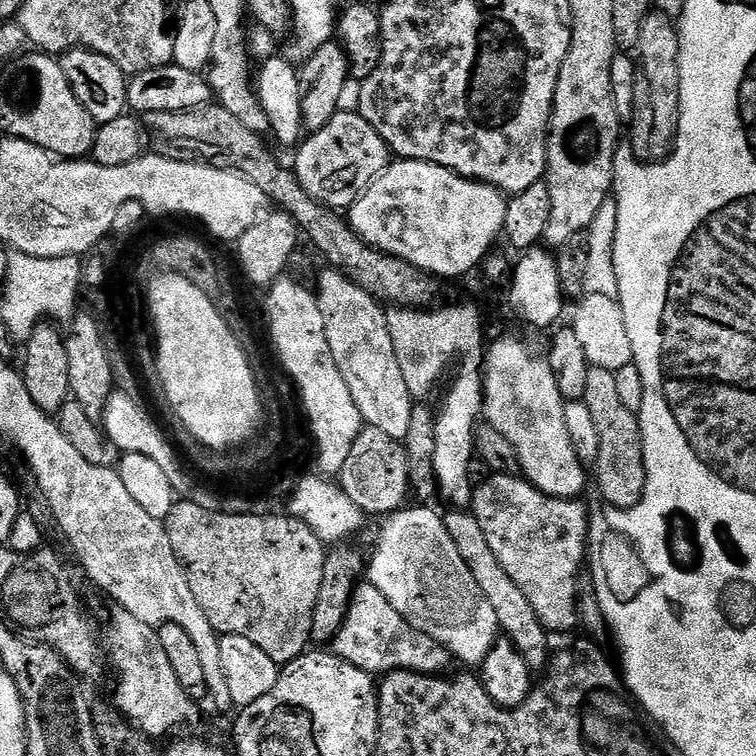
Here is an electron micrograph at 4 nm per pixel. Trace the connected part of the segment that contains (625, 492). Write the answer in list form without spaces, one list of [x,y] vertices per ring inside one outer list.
[[[589,367],[586,374],[586,394],[583,407],[588,407],[588,416],[592,419],[592,428],[596,431],[596,488],[603,502],[609,508],[633,508],[642,502],[646,490],[646,462],[644,461],[644,443],[640,418],[631,412],[618,395],[618,386],[614,382],[616,374],[610,370]]]

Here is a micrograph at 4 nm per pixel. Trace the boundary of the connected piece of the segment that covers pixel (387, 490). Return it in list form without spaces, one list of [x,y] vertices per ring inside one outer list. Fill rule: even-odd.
[[[361,428],[356,441],[350,446],[350,454],[346,454],[338,483],[350,502],[354,502],[354,506],[358,506],[369,517],[384,518],[401,511],[408,502],[406,500],[410,497],[412,487],[408,455],[403,443],[390,438],[390,434],[382,434],[382,430],[377,428]]]

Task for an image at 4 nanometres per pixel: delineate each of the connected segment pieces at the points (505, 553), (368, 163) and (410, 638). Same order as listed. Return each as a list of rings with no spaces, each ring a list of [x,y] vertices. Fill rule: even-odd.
[[[516,474],[489,475],[487,482],[479,485],[472,494],[470,511],[478,518],[478,526],[482,526],[490,550],[494,550],[502,570],[510,574],[518,590],[526,594],[530,606],[534,606],[534,614],[538,614],[538,622],[542,622],[542,626],[552,634],[568,632],[578,624],[576,587],[580,584],[580,571],[586,568],[590,523],[590,511],[582,501],[580,498],[563,500],[557,496],[548,496]]]
[[[359,111],[336,112],[334,118],[330,118],[330,122],[322,126],[322,130],[311,133],[295,149],[295,152],[294,171],[298,182],[302,182],[302,190],[306,190],[306,194],[310,194],[310,198],[314,198],[319,204],[337,210],[351,208],[353,202],[376,181],[377,176],[384,173],[384,169],[390,163],[390,153],[386,142],[376,133],[374,126],[370,126],[370,122],[366,122],[366,118],[360,116]]]
[[[357,583],[348,603],[346,616],[336,636],[330,641],[330,651],[338,658],[358,666],[369,674],[390,672],[421,672],[427,676],[449,671],[450,654],[430,634],[422,634],[386,602],[386,594],[378,586]]]

